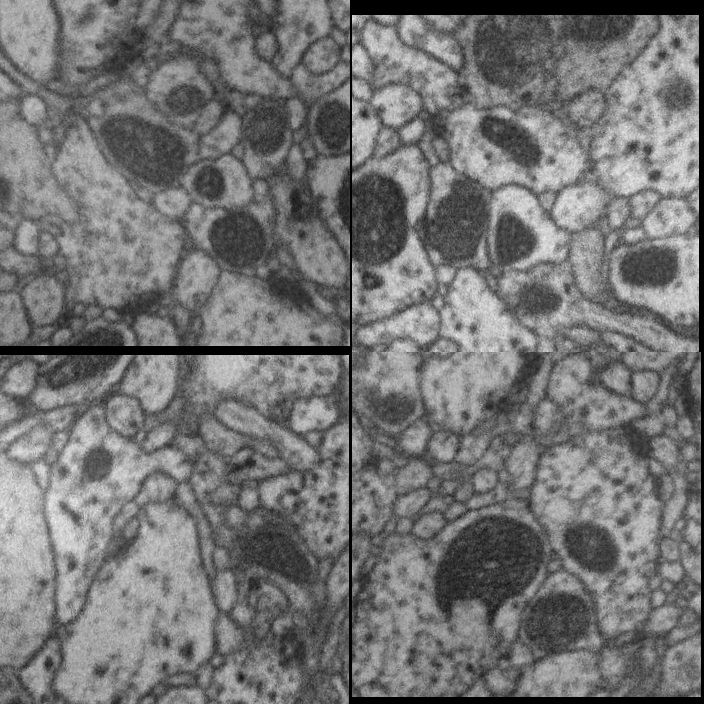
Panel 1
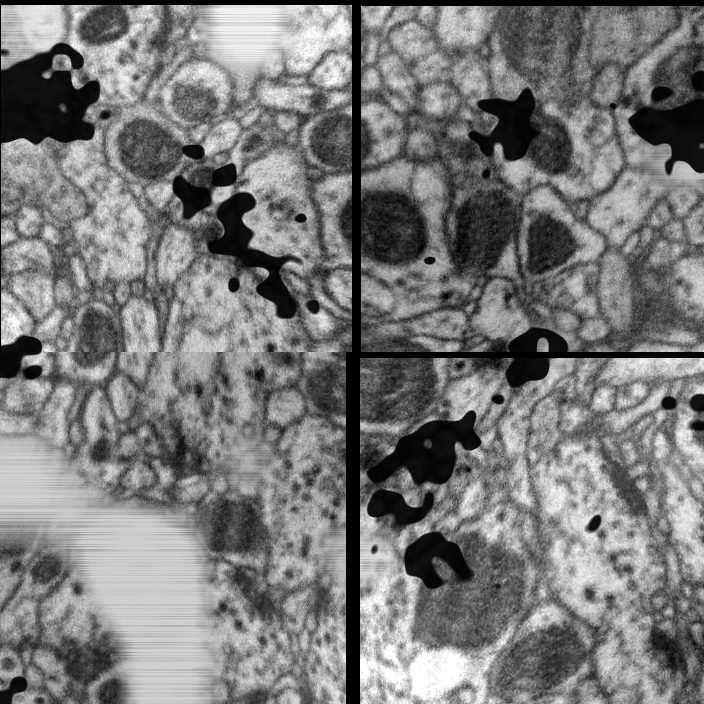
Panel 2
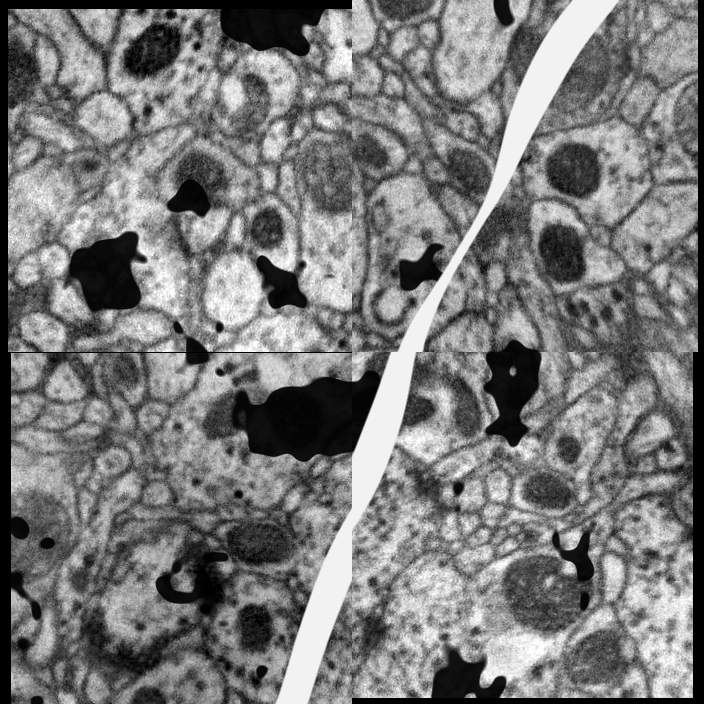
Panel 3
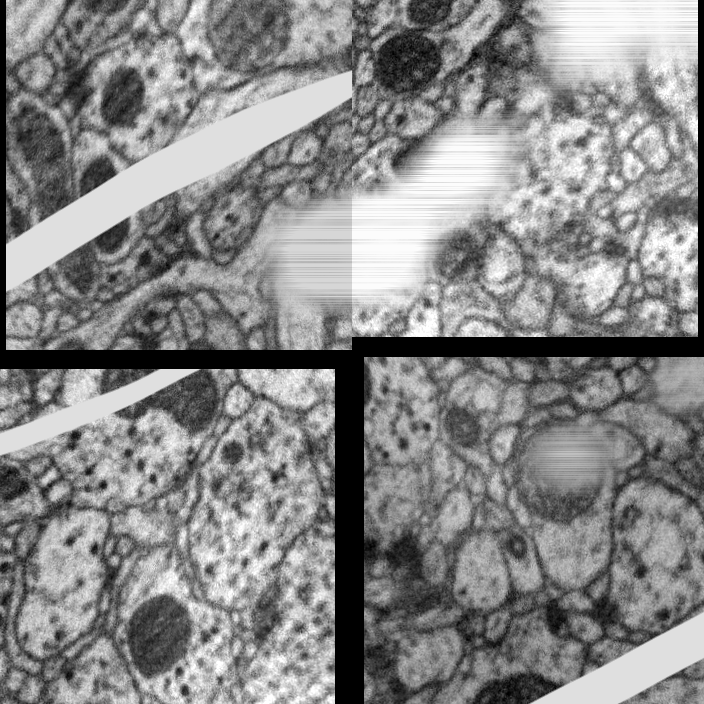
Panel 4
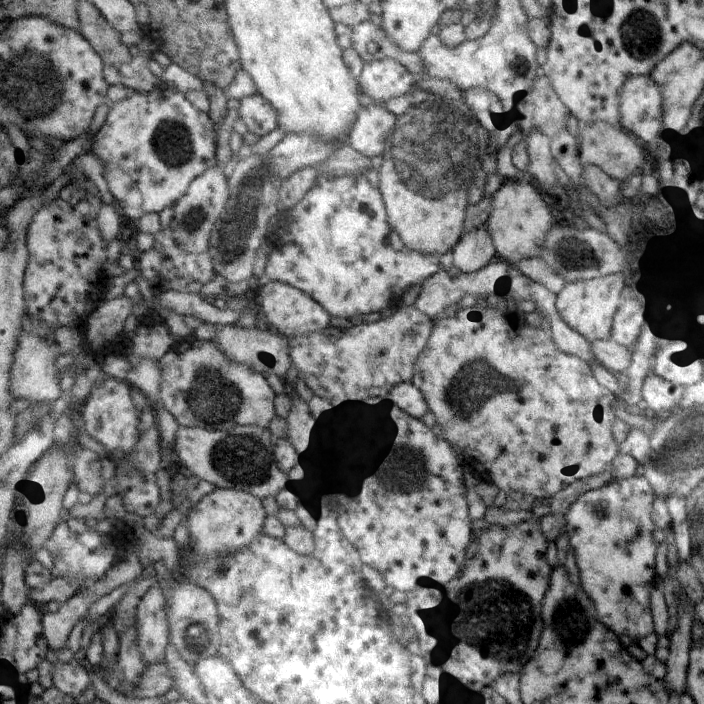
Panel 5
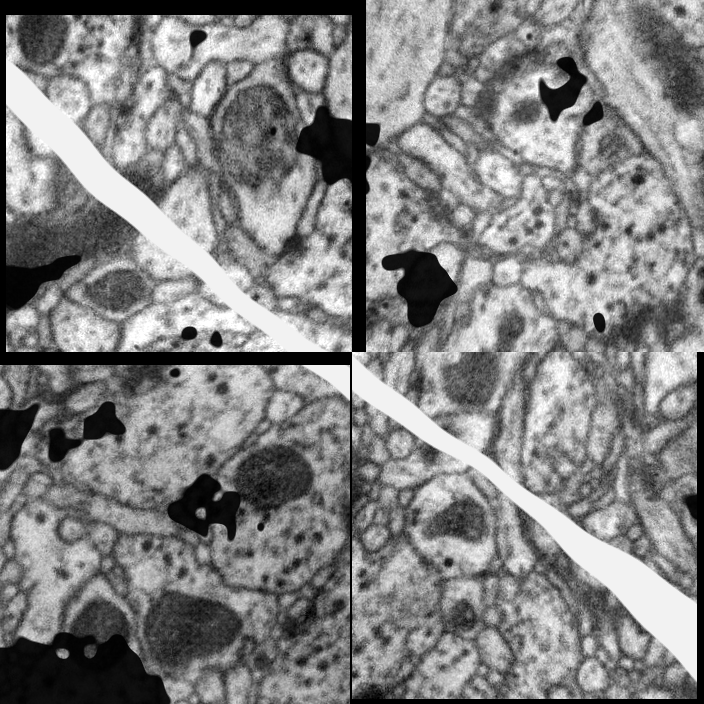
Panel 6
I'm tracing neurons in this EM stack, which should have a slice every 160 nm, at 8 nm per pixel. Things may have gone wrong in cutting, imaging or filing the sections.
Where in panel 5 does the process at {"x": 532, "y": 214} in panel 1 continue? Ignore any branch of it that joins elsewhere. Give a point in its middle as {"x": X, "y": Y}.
{"x": 195, "y": 213}

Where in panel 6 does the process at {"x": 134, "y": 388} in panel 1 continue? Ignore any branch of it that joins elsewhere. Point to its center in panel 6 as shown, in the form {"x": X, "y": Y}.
{"x": 81, "y": 335}

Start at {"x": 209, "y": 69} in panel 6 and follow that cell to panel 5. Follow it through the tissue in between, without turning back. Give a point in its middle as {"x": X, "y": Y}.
{"x": 483, "y": 105}

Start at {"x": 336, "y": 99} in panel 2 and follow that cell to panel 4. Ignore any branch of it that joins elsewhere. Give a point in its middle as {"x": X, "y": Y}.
{"x": 665, "y": 437}

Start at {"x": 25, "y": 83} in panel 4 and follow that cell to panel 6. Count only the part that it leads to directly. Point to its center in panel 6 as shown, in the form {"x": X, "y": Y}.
{"x": 444, "y": 95}

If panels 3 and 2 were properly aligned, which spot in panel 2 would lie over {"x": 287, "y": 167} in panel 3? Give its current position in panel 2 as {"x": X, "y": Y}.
{"x": 227, "y": 150}

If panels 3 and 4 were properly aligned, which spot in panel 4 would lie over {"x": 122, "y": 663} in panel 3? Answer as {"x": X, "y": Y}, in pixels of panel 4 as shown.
{"x": 50, "y": 676}

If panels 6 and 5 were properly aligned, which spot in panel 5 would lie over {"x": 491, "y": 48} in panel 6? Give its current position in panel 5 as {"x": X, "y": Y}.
{"x": 201, "y": 65}

